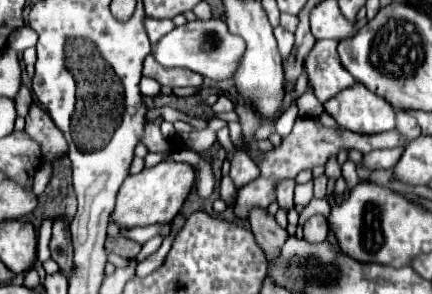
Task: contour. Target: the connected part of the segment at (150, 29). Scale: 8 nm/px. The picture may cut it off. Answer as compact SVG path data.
M144 17L144 27L146 27L146 33L148 33L152 45L156 45L156 41L160 37L164 37L168 31L174 29L174 23L166 23L166 21L158 21L158 19L152 19L152 17Z

